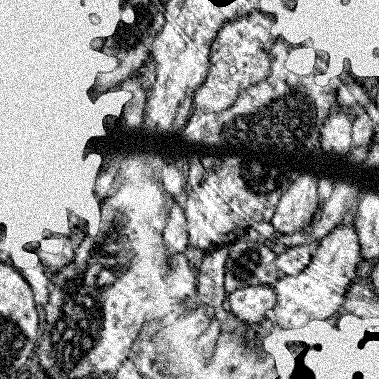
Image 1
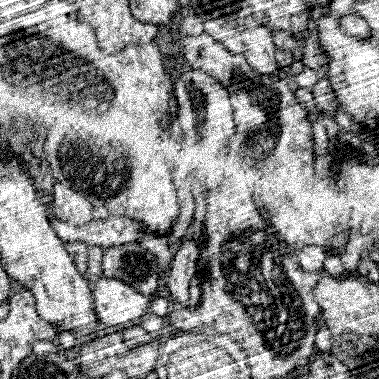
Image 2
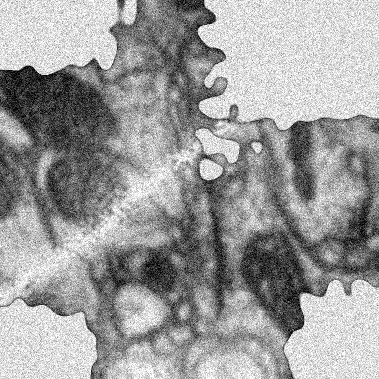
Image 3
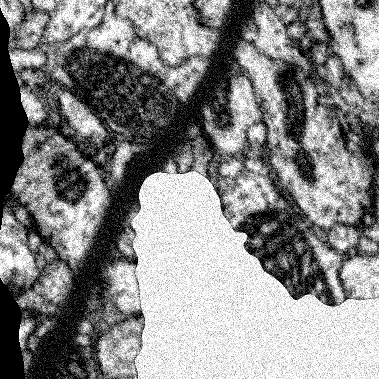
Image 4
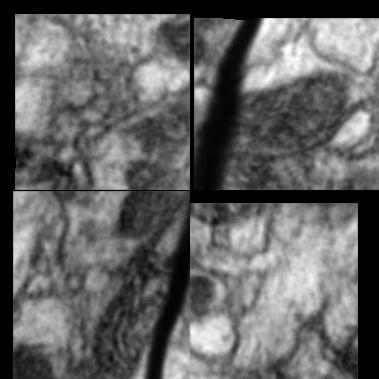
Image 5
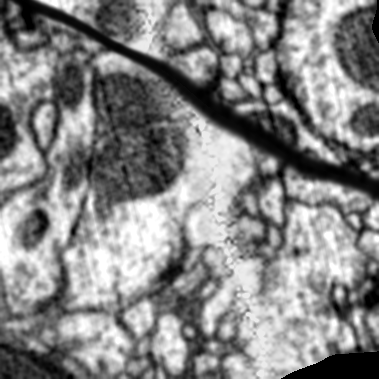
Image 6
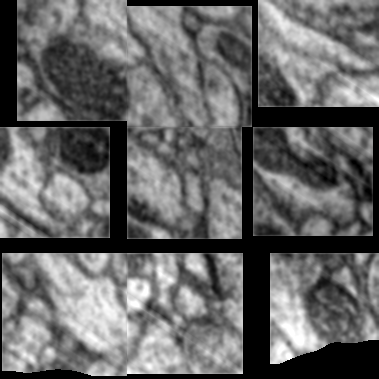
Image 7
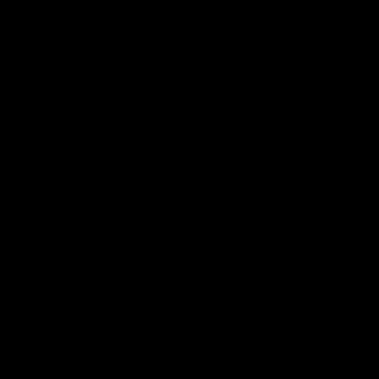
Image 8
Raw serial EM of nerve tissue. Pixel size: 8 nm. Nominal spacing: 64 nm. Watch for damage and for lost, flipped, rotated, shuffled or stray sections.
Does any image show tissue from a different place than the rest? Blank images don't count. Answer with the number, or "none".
6

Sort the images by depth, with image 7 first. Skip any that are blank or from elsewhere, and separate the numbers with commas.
7, 1, 5, 2, 4, 3

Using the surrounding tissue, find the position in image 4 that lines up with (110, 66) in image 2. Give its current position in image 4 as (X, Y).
(179, 84)

